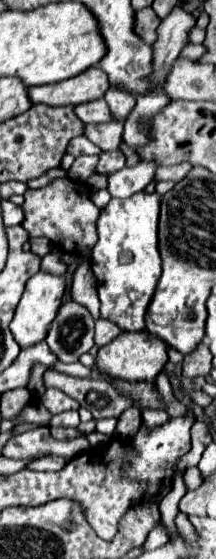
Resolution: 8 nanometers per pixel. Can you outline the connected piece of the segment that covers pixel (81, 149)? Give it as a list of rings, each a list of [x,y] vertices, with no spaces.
[[[78,136],[78,138],[72,138],[70,144],[68,144],[68,154],[72,156],[82,156],[82,154],[90,154],[90,156],[98,156],[102,150],[92,144],[86,136]]]

